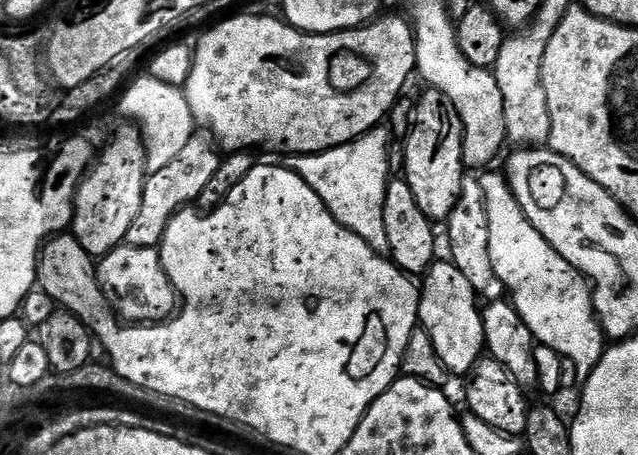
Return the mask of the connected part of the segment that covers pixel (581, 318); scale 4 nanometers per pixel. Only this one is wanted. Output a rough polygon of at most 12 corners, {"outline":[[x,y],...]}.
{"outline":[[479,175],[489,257],[542,346],[586,377],[605,336],[590,282]]}

